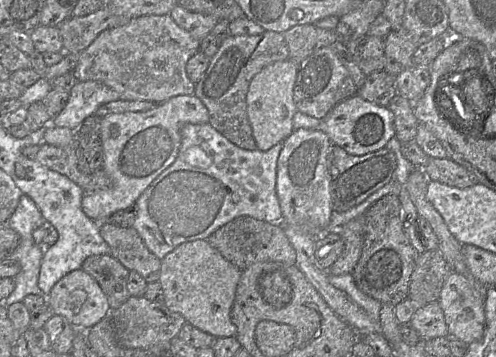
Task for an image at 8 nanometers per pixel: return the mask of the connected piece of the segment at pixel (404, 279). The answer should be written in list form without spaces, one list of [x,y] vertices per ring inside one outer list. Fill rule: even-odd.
[[[383,196],[369,207],[363,216],[365,235],[362,254],[351,275],[364,294],[381,304],[396,306],[408,299],[410,277],[419,255],[404,231],[399,196]]]

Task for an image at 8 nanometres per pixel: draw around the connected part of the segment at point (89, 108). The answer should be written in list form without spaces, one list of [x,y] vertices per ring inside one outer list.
[[[97,81],[77,82],[70,92],[65,108],[50,123],[75,131],[89,116],[106,103],[119,100],[119,94]]]

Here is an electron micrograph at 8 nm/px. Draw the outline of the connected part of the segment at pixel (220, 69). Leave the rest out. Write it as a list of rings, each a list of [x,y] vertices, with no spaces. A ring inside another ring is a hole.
[[[264,31],[254,36],[227,36],[195,88],[194,95],[208,109],[209,124],[236,146],[256,150],[257,145],[247,116],[246,95],[250,83],[264,67],[287,59],[289,48],[283,33]]]

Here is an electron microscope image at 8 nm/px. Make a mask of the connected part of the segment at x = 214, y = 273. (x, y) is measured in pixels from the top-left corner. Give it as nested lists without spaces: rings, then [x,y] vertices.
[[[208,240],[181,244],[161,260],[158,281],[164,292],[163,303],[170,311],[181,314],[186,323],[215,338],[236,337],[237,327],[230,313],[241,273]]]

